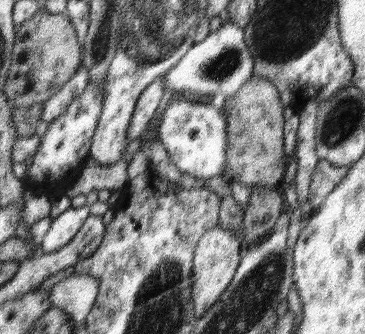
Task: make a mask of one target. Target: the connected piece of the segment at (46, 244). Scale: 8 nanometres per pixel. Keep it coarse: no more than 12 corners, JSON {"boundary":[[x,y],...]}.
{"boundary":[[88,205],[52,219],[40,253],[66,246],[90,216]]}

